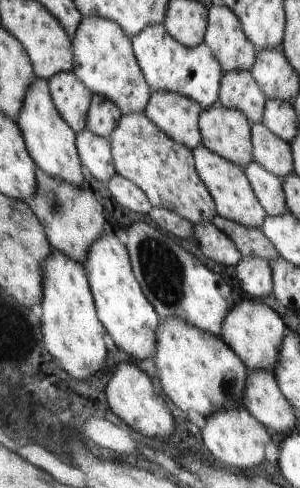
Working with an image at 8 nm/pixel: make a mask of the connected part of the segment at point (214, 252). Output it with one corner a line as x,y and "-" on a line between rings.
212,221
194,226
194,236
199,242
201,252
209,259
225,266
236,266
242,259
235,243

